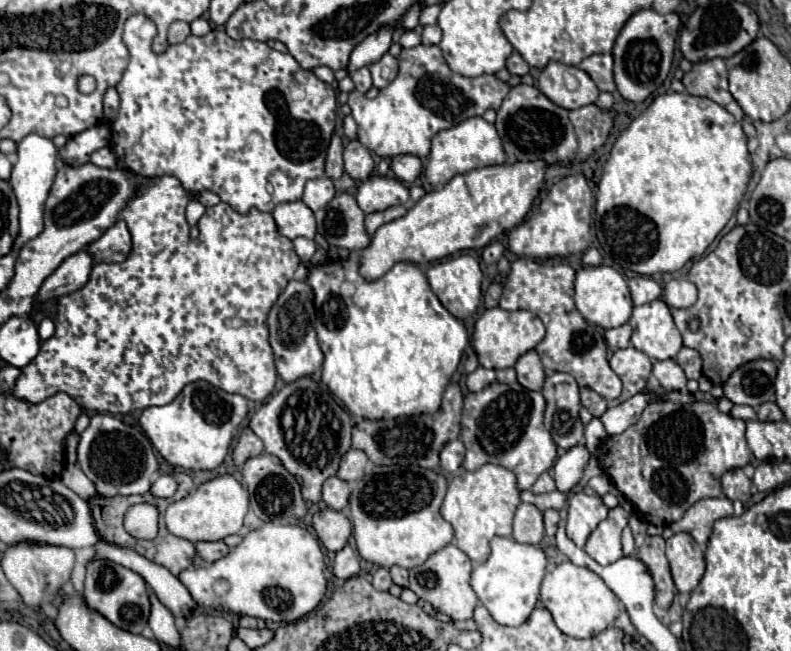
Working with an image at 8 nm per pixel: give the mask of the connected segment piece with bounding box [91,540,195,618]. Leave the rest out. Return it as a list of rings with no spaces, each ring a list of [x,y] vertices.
[[[99,540],[95,544],[95,554],[91,560],[111,560],[111,562],[117,562],[117,564],[129,568],[129,570],[135,570],[137,574],[141,574],[149,582],[155,596],[169,608],[175,617],[188,618],[191,616],[191,612],[195,608],[193,598],[191,598],[189,590],[181,584],[181,580],[175,578],[167,568],[149,562],[147,558],[143,558],[135,550],[121,548],[117,544]]]

